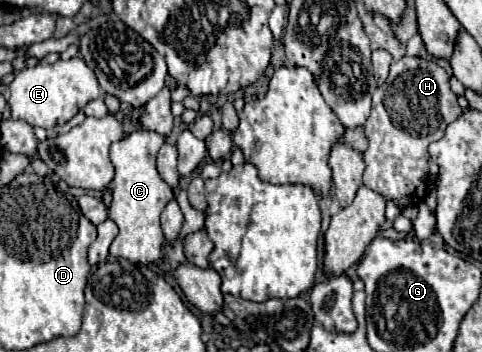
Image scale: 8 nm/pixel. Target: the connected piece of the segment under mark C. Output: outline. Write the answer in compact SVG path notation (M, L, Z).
M137 128L121 140L113 142L109 148L111 162L115 166L115 178L111 180L113 202L109 206L109 218L119 226L119 234L113 240L109 254L115 258L125 258L129 262L151 264L161 258L161 248L165 242L159 216L169 200L173 200L173 190L161 180L155 168L157 150L165 138L153 130Z

